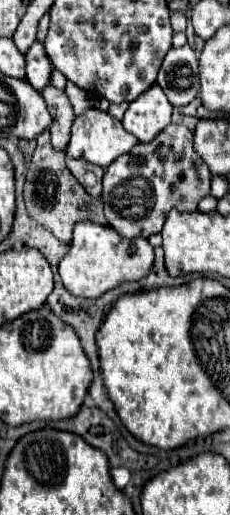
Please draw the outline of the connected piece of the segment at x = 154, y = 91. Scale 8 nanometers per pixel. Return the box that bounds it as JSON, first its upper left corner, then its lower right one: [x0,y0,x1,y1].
[121,85,171,143]

